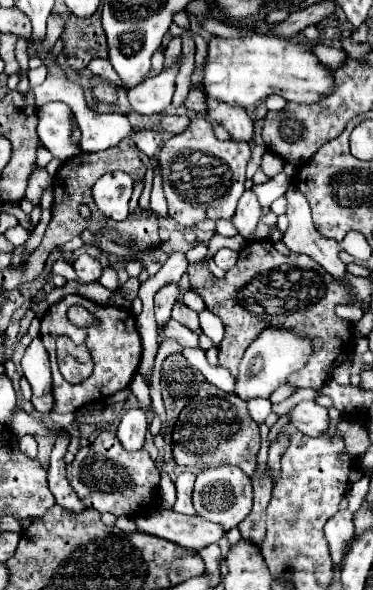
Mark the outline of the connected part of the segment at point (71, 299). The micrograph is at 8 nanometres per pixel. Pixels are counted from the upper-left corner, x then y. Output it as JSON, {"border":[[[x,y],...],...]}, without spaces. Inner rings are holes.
{"border":[[[66,295],[62,301],[58,301],[56,305],[52,305],[46,315],[42,317],[40,323],[40,339],[46,347],[46,341],[52,341],[60,335],[68,335],[74,343],[82,343],[88,347],[92,361],[94,361],[94,371],[92,375],[78,383],[78,385],[70,385],[58,371],[56,361],[52,363],[52,375],[54,375],[54,385],[52,385],[52,397],[54,397],[54,405],[52,405],[52,413],[76,413],[78,409],[82,409],[82,405],[90,405],[102,399],[108,399],[110,395],[114,395],[116,391],[128,387],[128,383],[132,381],[138,365],[140,365],[140,357],[142,357],[142,343],[140,343],[140,335],[136,331],[136,319],[130,311],[118,309],[118,307],[102,307],[90,299],[84,299],[80,295]],[[72,305],[82,305],[84,309],[88,309],[94,317],[96,323],[88,325],[88,327],[76,327],[70,323],[68,319],[68,309]]]}

